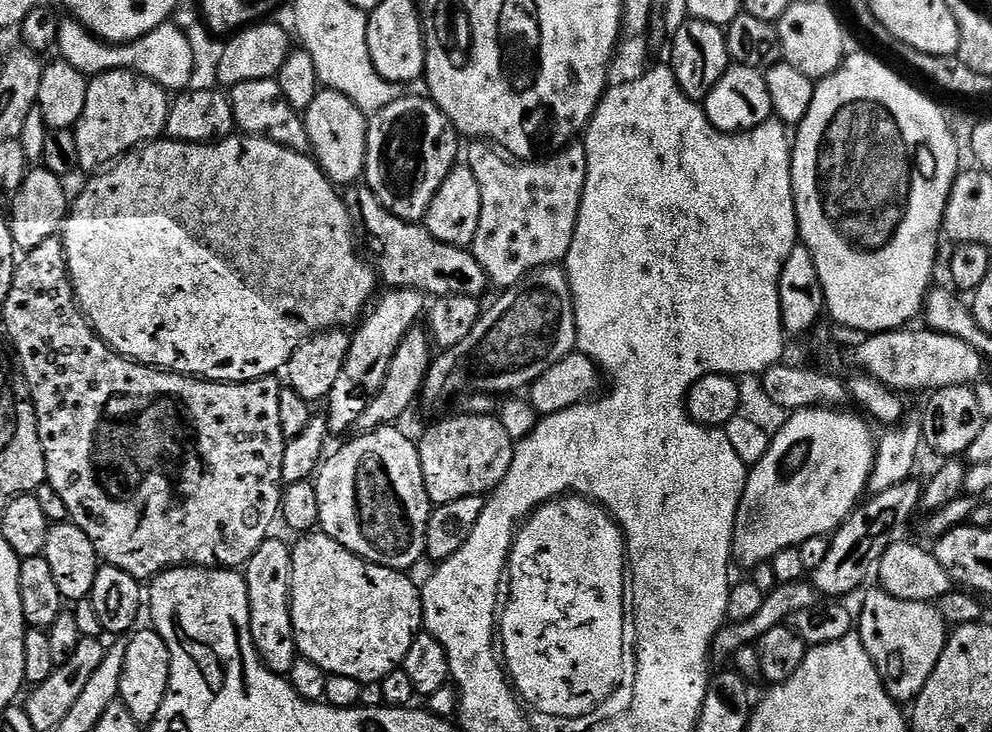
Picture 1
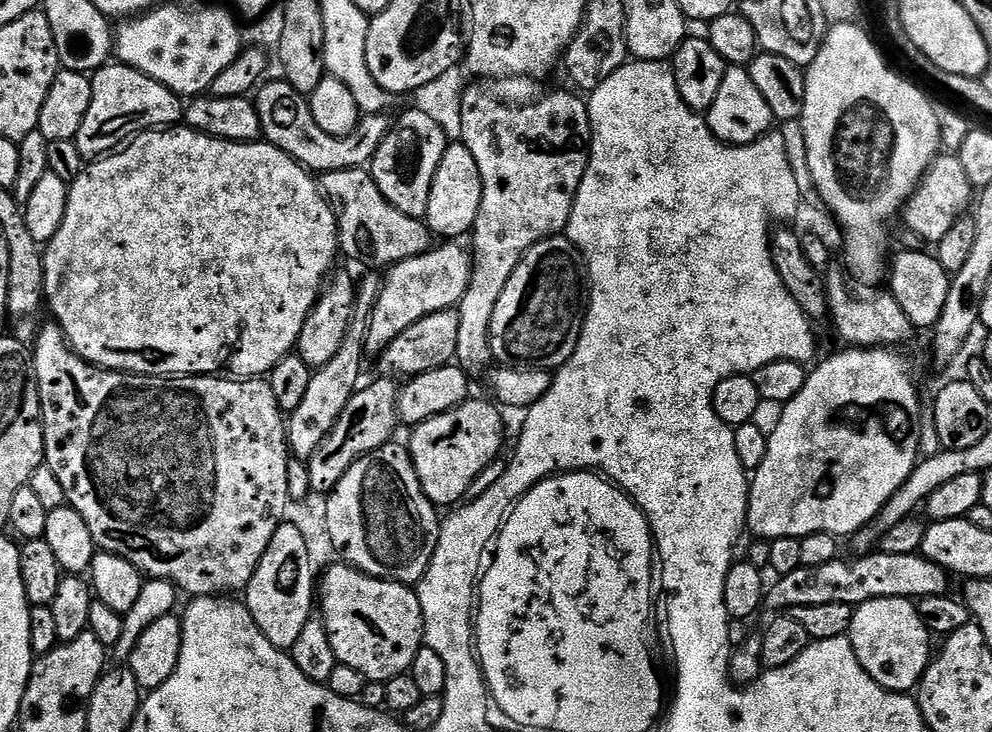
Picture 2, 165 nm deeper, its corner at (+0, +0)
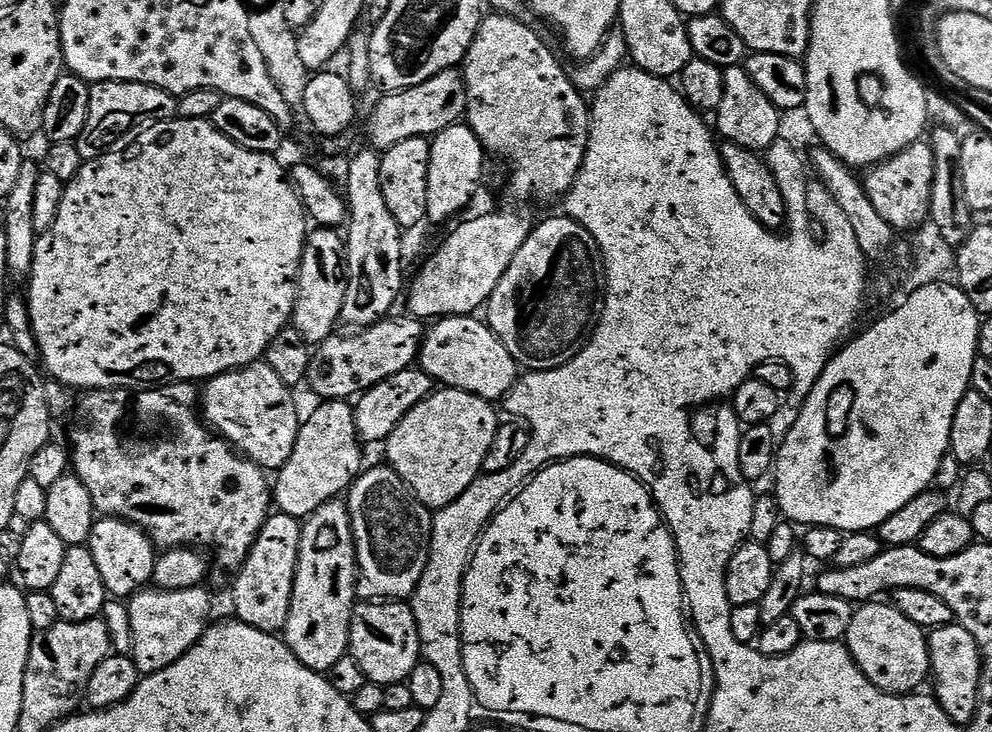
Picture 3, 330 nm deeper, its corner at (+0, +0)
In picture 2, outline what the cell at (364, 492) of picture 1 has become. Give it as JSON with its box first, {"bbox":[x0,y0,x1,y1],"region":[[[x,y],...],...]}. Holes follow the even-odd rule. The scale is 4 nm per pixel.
{"bbox":[324,443,442,586],"region":[[[396,443],[383,444],[378,450],[358,458],[358,462],[346,470],[342,482],[338,482],[333,492],[327,493],[324,524],[328,527],[333,546],[353,568],[380,580],[397,580],[399,584],[412,586],[424,577],[430,566],[430,558],[434,558],[442,520],[439,515],[436,517],[437,505],[430,503],[418,482],[411,451],[405,445],[403,448]]]}

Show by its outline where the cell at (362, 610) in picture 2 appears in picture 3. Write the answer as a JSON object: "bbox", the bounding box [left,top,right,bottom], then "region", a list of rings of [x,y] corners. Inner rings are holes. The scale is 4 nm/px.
{"bbox":[348,602,421,684],"region":[[[360,602],[352,612],[348,650],[362,666],[369,682],[374,684],[402,684],[416,664],[421,663],[418,622],[408,602]]]}

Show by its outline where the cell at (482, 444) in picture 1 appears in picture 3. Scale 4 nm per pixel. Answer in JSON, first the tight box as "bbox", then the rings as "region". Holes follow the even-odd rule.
{"bbox":[386,387,498,510],"region":[[[441,387],[433,391],[427,400],[418,402],[410,414],[406,414],[398,422],[398,426],[391,432],[386,441],[388,448],[387,463],[406,482],[417,500],[420,500],[429,510],[439,510],[450,506],[476,481],[477,476],[483,473],[483,463],[486,454],[494,442],[498,419],[496,412],[489,401],[478,398],[469,392],[457,388]]]}

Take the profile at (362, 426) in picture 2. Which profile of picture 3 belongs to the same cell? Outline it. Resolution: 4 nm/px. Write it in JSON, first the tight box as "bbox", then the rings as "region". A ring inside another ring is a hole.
{"bbox":[274,400,362,518],"region":[[[330,400],[319,405],[300,425],[297,445],[285,465],[274,476],[274,504],[287,516],[307,518],[324,504],[343,497],[362,471],[362,441],[356,432],[356,413],[347,400]]]}

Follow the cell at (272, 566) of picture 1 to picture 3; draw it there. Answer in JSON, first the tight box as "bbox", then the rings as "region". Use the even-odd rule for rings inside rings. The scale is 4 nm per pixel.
{"bbox":[232,511,301,633],"region":[[[277,511],[269,515],[246,562],[234,576],[236,585],[232,588],[232,604],[236,607],[235,619],[263,632],[283,633],[286,618],[290,614],[290,602],[300,553],[301,527],[301,521],[297,517],[287,516],[285,512]]]}

